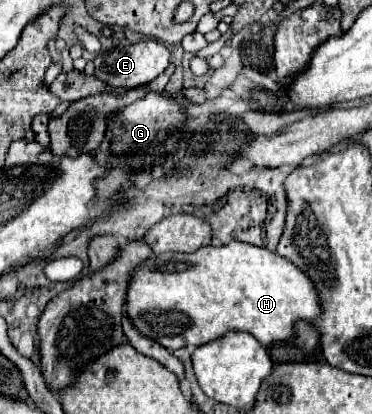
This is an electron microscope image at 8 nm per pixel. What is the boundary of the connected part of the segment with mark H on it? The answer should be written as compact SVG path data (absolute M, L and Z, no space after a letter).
M232 241L220 247L202 247L194 253L162 253L140 263L130 281L124 303L124 313L134 329L144 337L160 343L162 347L174 351L180 347L198 347L204 345L226 331L246 331L252 333L262 345L274 341L288 341L294 333L292 327L296 321L314 321L318 317L318 301L312 281L288 259L280 259L268 249L260 249L250 243Z

